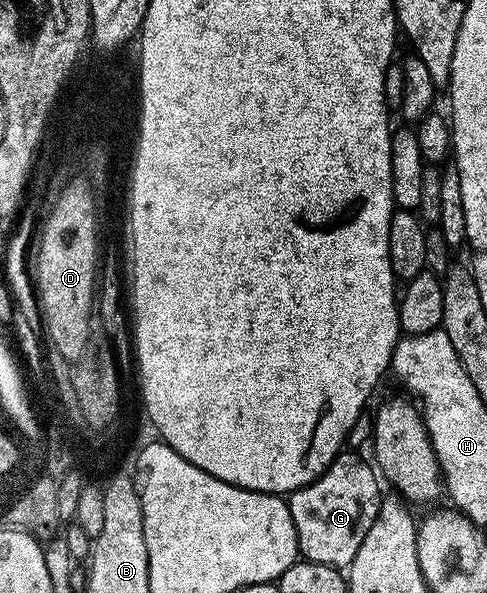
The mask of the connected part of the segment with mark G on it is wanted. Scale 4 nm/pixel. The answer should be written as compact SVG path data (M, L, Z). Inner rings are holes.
M344 450L313 483L290 493L291 517L304 561L343 570L357 558L357 550L361 550L361 542L377 518L381 499L380 477L368 464L354 451Z

